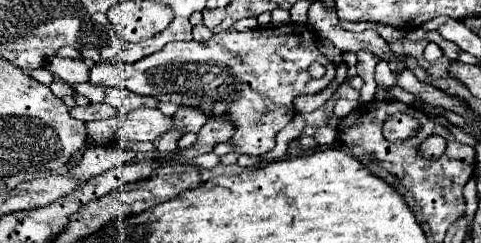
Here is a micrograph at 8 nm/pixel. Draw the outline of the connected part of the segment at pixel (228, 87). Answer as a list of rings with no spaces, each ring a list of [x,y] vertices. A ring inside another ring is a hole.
[[[286,24],[272,28],[254,28],[246,32],[224,30],[214,34],[210,42],[170,42],[160,52],[150,54],[134,64],[94,64],[90,70],[90,82],[100,86],[120,86],[128,88],[142,96],[160,98],[164,102],[172,102],[178,106],[192,106],[210,116],[226,118],[234,124],[234,136],[228,140],[232,144],[232,152],[220,158],[220,164],[236,164],[242,154],[260,156],[274,148],[276,134],[286,126],[286,122],[294,116],[292,100],[298,94],[318,94],[326,90],[334,80],[334,64],[318,50],[316,36],[304,24]],[[312,62],[320,62],[326,68],[326,74],[320,80],[308,76],[308,66]]]

